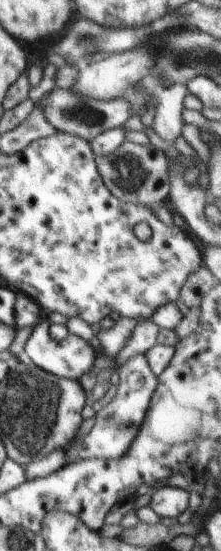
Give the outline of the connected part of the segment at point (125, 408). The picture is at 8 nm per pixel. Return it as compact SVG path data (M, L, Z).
M141 352L126 359L126 362L117 366L116 369L120 375L117 394L109 405L96 413L96 423L91 431L70 445L65 452L66 464L75 463L77 458L117 459L129 449L131 442L135 439L157 389L158 377L153 373L147 356Z

